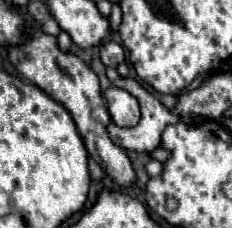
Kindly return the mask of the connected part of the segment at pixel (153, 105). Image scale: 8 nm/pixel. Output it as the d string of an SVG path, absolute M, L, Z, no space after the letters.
M108 68L108 78L116 86L124 88L140 100L142 118L134 128L120 128L114 122L106 126L108 136L112 138L112 142L122 146L122 148L126 148L126 150L152 152L154 148L160 146L160 134L164 132L166 124L172 124L172 122L178 122L178 120L200 120L194 114L190 114L190 116L174 116L140 82L118 76L118 72L114 68Z

